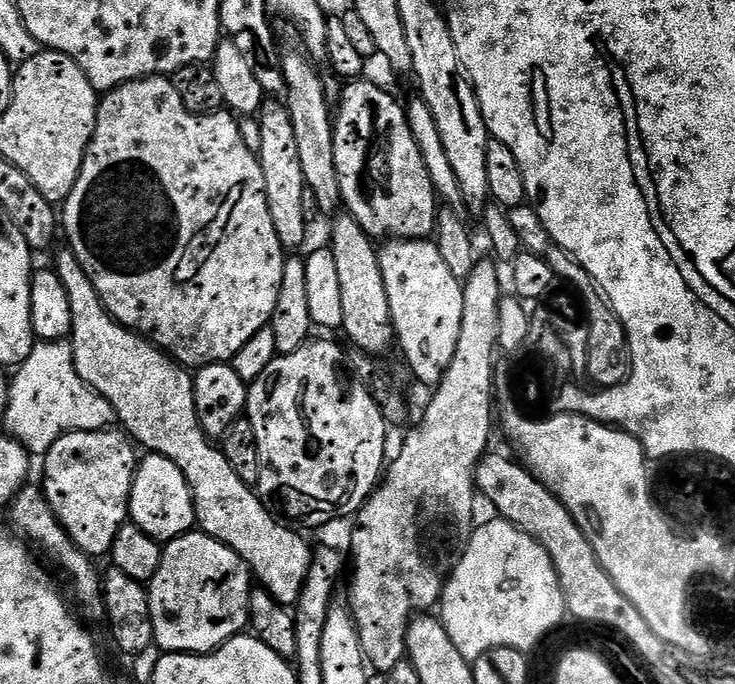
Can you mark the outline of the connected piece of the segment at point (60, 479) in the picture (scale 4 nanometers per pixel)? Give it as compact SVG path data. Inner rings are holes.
M105 430L102 432L67 432L50 450L43 453L44 484L42 491L54 514L66 534L90 558L107 557L114 546L114 538L118 538L118 530L129 523L128 503L132 497L132 483L136 477L138 463L137 449L133 441L123 431Z

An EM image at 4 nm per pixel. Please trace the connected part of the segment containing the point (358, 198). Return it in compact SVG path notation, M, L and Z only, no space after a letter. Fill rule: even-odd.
M357 78L351 82L345 83L344 101L337 107L334 112L334 166L338 168L338 186L340 187L340 198L347 215L353 216L366 230L366 234L373 238L395 238L398 240L422 240L431 237L436 230L436 217L438 215L438 197L434 186L430 182L430 174L426 170L426 162L422 162L422 154L418 150L418 142L414 142L414 134L410 134L408 125L408 113L403 103L399 104L390 93L384 88L379 88L376 84L371 84L368 78Z

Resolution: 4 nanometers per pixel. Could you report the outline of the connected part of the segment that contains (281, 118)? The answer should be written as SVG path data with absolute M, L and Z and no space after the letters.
M272 98L258 113L262 130L262 146L258 159L262 166L262 178L266 182L266 198L270 206L270 218L274 221L274 234L285 250L300 250L308 236L310 223L302 214L302 192L304 175L302 162L298 158L298 142L294 139L294 122L290 122L287 103Z

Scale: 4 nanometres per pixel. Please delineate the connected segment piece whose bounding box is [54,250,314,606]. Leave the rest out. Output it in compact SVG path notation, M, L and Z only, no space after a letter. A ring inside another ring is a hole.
M63 250L56 256L54 271L62 278L62 286L66 286L66 295L70 298L70 314L72 315L72 357L76 363L76 372L106 402L110 402L115 419L120 420L123 431L141 449L149 453L165 456L182 470L186 482L192 491L192 499L196 501L196 522L199 531L207 536L213 536L218 542L230 546L230 550L237 552L248 564L248 571L252 573L255 583L260 584L267 595L272 596L278 603L285 606L295 605L296 599L302 594L302 586L308 577L310 562L312 561L313 545L308 545L295 527L281 522L275 515L268 513L269 505L261 500L259 495L234 474L230 462L226 462L223 451L216 448L213 441L202 430L196 413L194 402L193 377L189 369L179 365L166 352L160 351L150 340L143 335L131 331L117 322L105 310L103 302L97 296L86 270L78 262L78 258L70 250Z

